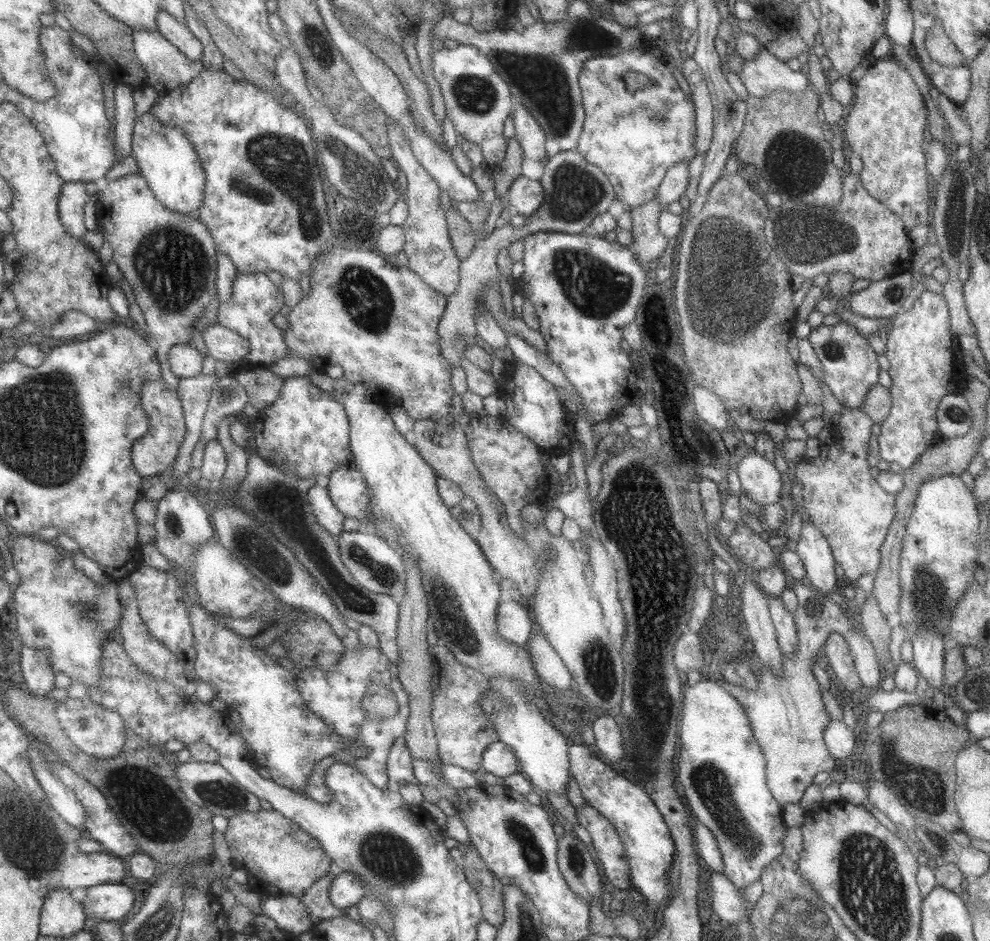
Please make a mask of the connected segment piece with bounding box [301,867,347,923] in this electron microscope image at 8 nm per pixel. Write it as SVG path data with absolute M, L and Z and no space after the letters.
M334 867L329 873L328 876L315 882L315 885L308 893L301 897L305 910L309 912L309 916L315 920L315 923L347 914L346 909L339 908L331 902L331 884L339 874L339 870Z

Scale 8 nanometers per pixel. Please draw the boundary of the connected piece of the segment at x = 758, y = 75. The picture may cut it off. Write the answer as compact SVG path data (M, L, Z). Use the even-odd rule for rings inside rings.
M765 46L755 53L753 59L744 60L743 68L738 76L748 94L757 98L779 89L799 95L805 87L811 86L807 76L790 70Z

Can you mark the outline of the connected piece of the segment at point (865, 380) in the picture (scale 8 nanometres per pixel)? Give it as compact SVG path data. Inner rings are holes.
M837 321L832 326L825 324L813 327L806 339L819 358L823 368L822 380L828 386L839 404L845 408L858 408L864 402L865 395L877 384L879 366L877 354L873 352L868 341L848 323Z

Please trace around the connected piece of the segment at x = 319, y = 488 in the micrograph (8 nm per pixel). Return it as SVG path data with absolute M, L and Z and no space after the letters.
M326 481L313 486L309 490L309 498L319 522L335 536L343 534L343 524L345 524L345 514L343 514L331 498L329 487Z

